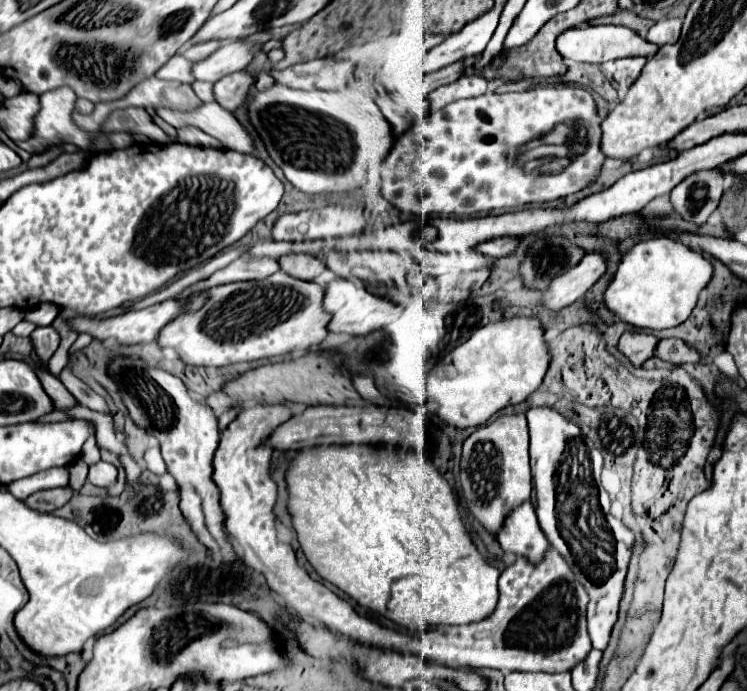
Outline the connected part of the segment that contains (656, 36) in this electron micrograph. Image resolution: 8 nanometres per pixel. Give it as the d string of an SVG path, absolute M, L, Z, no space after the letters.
M664 18L658 20L650 32L648 32L648 42L656 44L658 48L664 44L674 44L680 38L680 28L682 28L682 20L680 18Z

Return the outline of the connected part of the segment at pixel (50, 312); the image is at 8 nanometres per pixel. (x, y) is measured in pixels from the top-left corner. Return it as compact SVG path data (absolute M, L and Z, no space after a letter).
M40 304L38 308L26 312L26 320L36 324L36 326L48 326L54 322L54 318L58 316L60 308L58 306L52 306L52 304Z

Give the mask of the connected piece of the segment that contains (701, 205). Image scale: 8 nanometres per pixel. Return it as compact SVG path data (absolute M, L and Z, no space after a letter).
M720 168L700 170L684 178L670 192L670 200L672 200L674 212L682 220L692 218L692 222L700 226L718 208L722 190L724 190L724 172L720 172Z

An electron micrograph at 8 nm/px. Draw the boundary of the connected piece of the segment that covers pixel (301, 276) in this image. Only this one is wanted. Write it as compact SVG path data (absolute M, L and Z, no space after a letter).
M296 254L296 256L282 256L276 260L280 264L280 270L298 278L298 280L314 280L326 266L322 260L310 254Z

